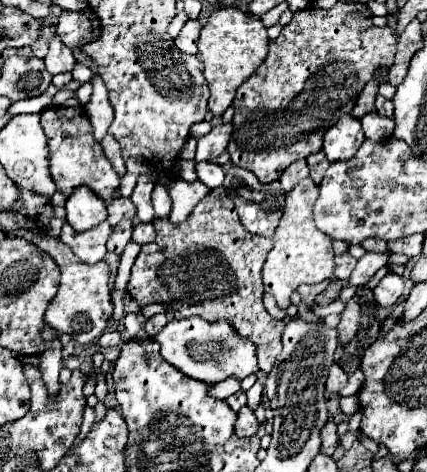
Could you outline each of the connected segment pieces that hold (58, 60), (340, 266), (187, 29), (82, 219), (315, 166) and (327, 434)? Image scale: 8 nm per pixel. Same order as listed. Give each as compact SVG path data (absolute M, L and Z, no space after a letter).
M54 37L54 39L50 41L50 49L48 49L48 55L46 55L44 63L46 63L46 69L48 69L52 75L56 75L56 73L68 73L68 71L72 71L76 59L74 59L74 55L72 55L72 49L68 49L68 47L60 41L60 37Z
M342 253L342 255L336 255L336 279L348 279L352 269L356 267L356 259L350 255L350 253Z
M188 21L180 35L174 39L176 47L182 51L182 53L190 53L190 55L196 55L198 49L196 49L196 41L198 41L198 35L200 35L200 29L202 29L202 23L200 21Z
M82 185L68 197L66 213L66 221L76 231L88 231L106 219L106 203Z
M312 153L312 157L308 157L308 167L310 167L310 177L316 185L320 185L322 177L324 177L324 171L328 169L328 159L324 157L324 153Z
M328 421L324 425L324 429L322 429L322 451L328 453L328 455L332 455L334 449L336 449L336 445L338 445L338 441L340 439L338 439L338 433L336 433L336 423Z

